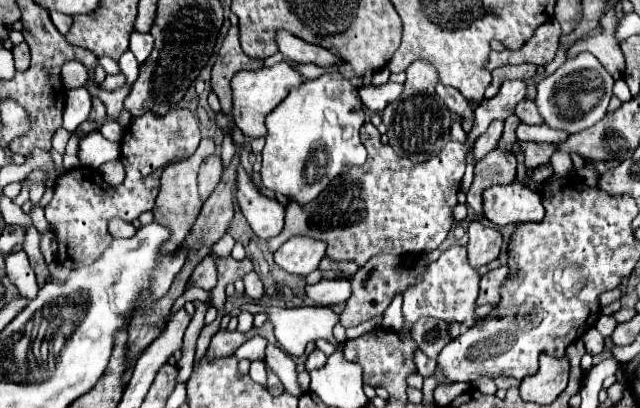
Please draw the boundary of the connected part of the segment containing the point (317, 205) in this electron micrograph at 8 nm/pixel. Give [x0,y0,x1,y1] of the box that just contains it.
[267,79,527,267]

